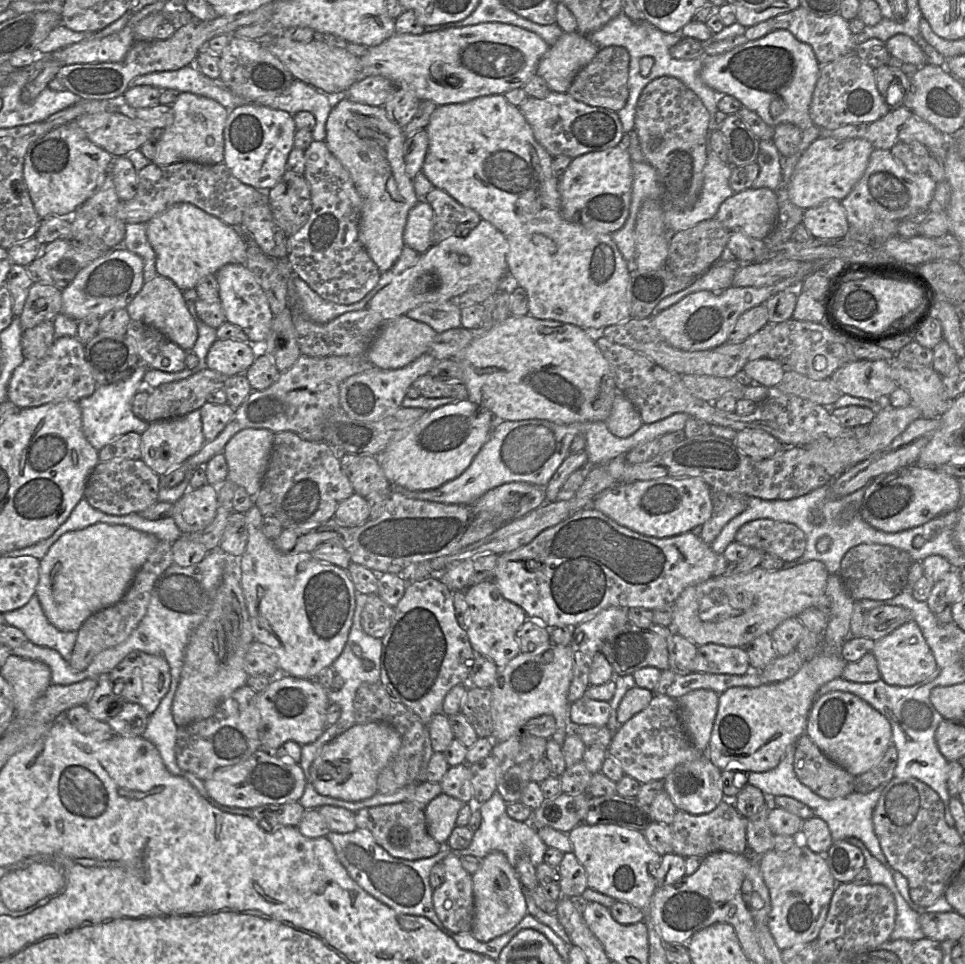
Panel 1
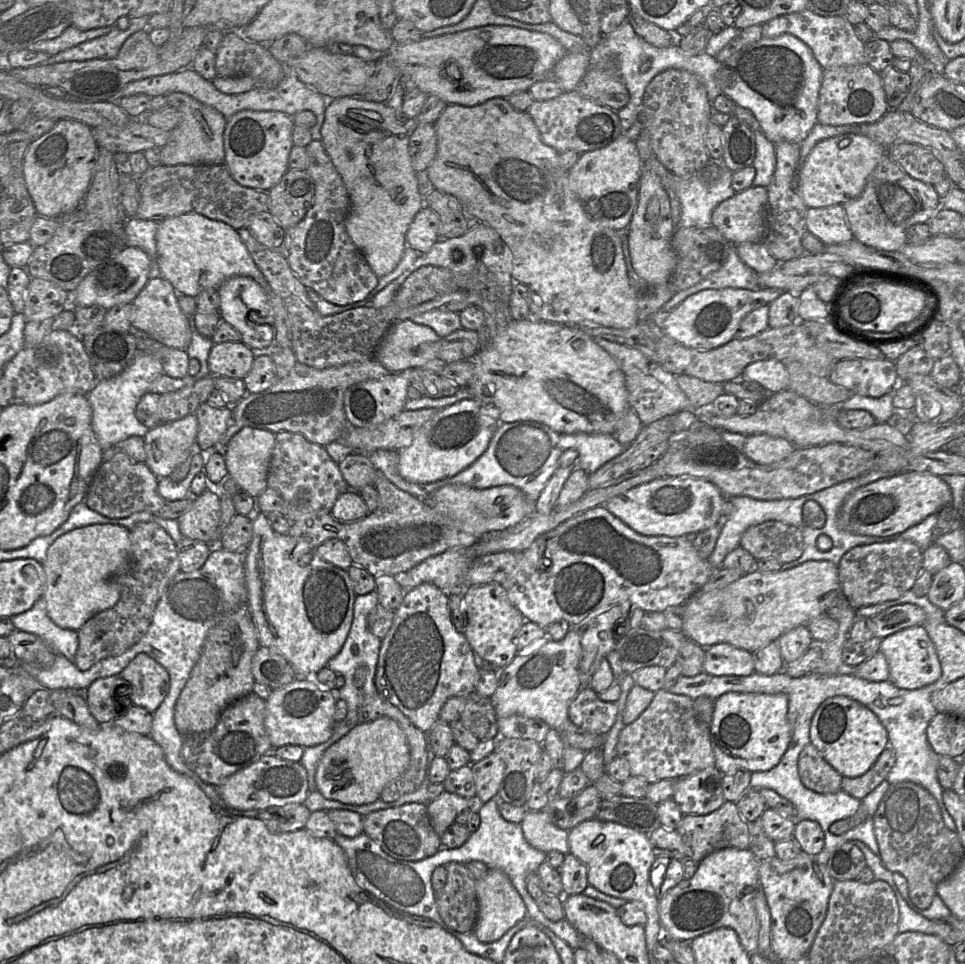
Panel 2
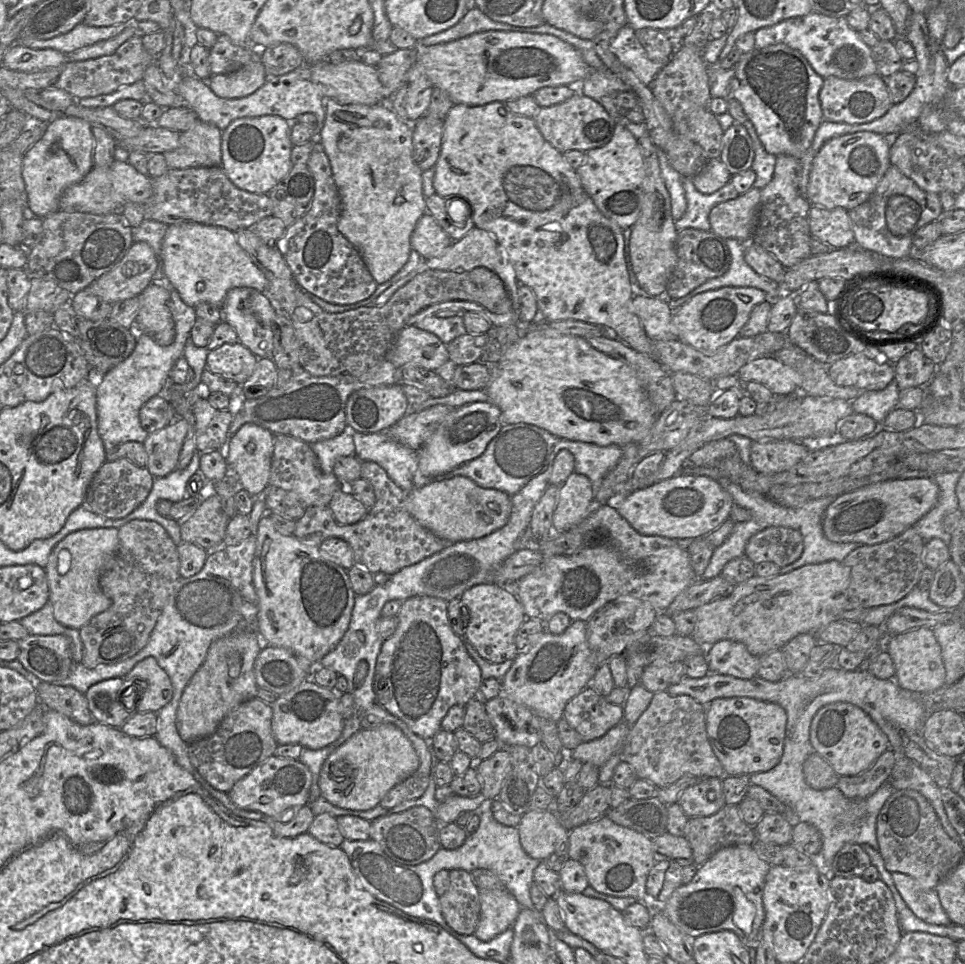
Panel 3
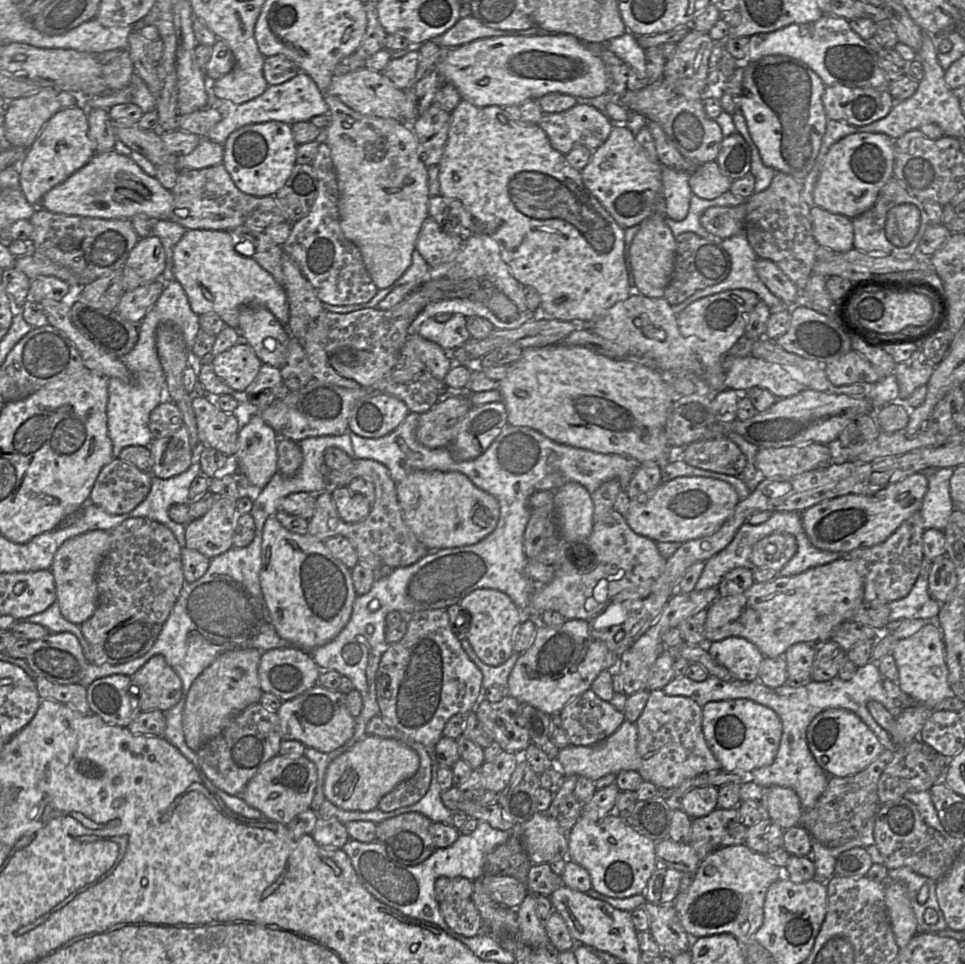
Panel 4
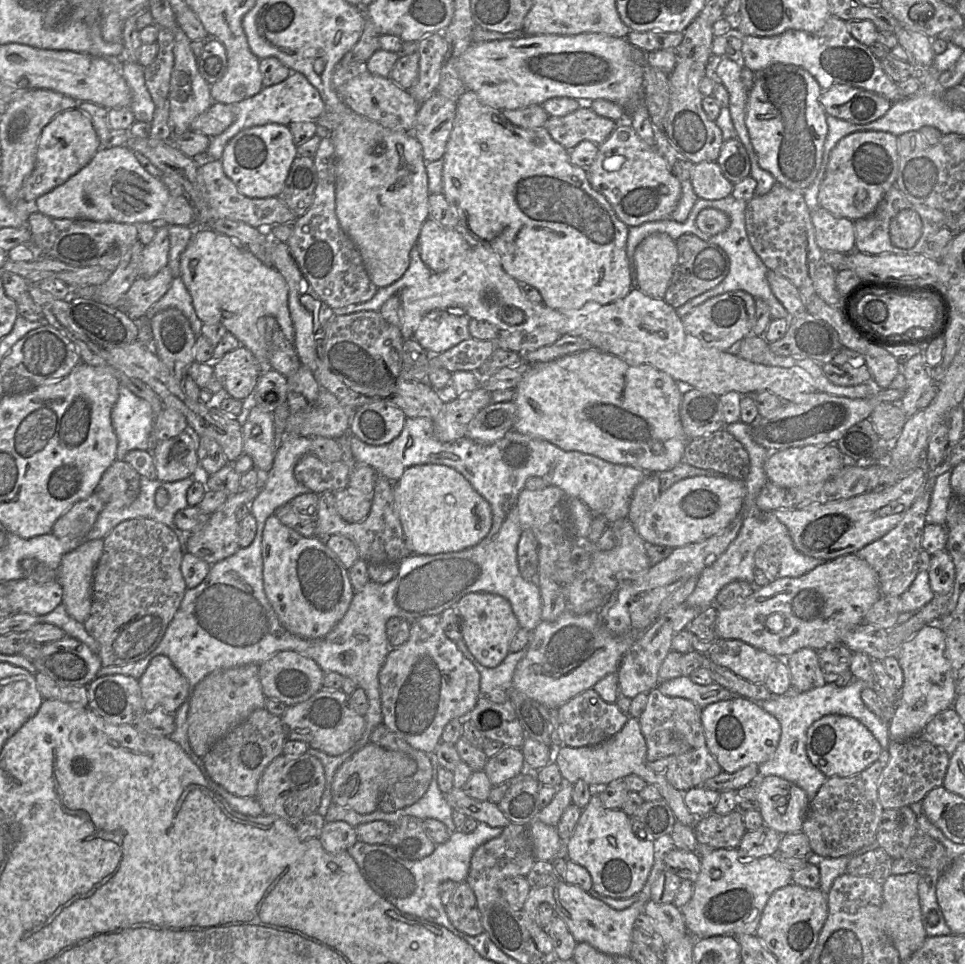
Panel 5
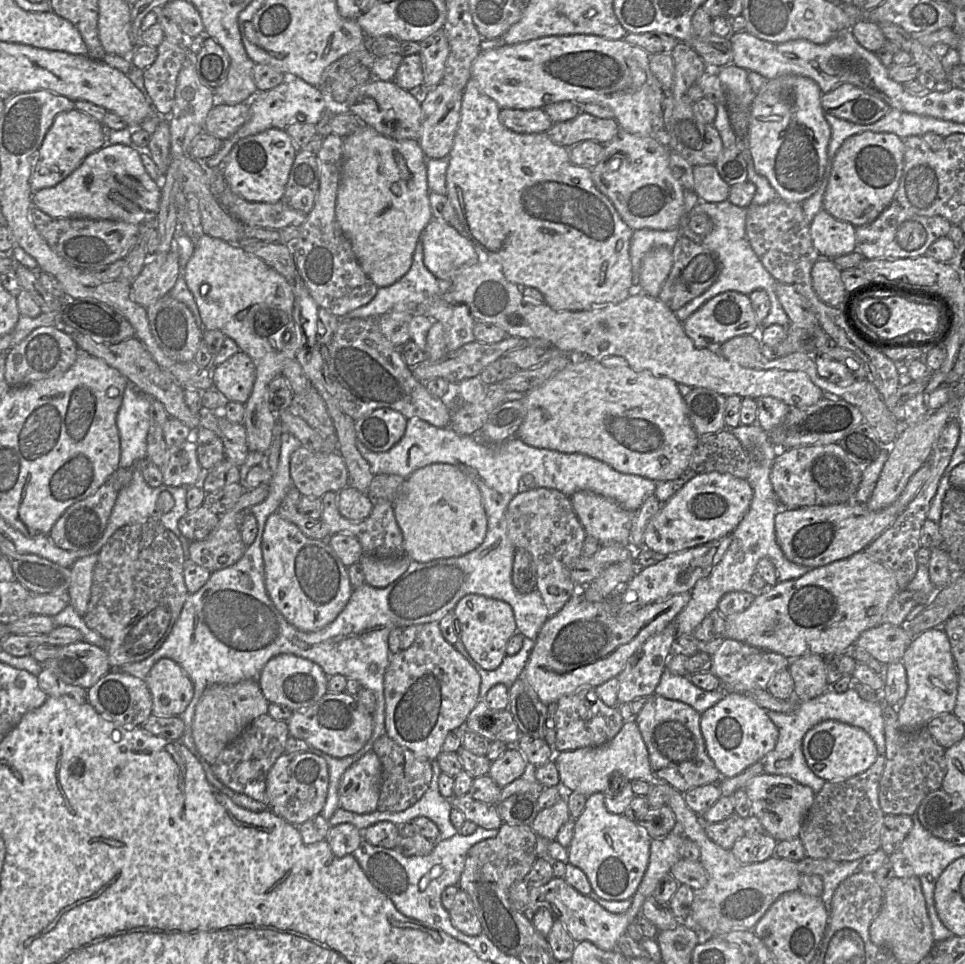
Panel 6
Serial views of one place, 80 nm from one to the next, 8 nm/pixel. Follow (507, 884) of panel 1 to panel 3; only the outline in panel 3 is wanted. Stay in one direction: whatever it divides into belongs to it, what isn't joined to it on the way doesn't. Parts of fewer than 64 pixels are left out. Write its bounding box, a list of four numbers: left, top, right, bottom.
[473,888,522,941]

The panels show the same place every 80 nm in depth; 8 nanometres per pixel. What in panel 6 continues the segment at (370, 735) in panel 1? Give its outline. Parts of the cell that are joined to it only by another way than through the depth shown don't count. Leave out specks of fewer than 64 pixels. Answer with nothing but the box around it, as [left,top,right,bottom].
[339,750,381,814]

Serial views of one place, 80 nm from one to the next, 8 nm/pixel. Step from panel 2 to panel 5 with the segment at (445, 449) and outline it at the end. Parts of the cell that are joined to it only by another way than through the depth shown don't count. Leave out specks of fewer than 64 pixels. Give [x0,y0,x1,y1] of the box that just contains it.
[466,401,516,443]

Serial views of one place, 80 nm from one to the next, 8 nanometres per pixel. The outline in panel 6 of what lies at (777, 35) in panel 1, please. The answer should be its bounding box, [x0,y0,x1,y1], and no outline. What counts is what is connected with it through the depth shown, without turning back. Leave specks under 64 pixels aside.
[748,74,831,203]

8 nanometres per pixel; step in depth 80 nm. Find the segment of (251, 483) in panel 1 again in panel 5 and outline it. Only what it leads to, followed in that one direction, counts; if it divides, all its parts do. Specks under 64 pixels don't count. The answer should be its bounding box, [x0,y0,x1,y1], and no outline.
[242,406,276,475]

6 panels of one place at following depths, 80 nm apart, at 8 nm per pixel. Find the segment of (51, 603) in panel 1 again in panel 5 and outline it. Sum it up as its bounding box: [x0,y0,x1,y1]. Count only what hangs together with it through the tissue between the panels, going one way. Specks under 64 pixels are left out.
[57,539,103,623]

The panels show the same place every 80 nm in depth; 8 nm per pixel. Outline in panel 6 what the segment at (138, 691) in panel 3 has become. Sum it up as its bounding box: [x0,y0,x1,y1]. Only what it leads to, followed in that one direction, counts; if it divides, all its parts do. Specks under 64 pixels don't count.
[145,658,194,716]

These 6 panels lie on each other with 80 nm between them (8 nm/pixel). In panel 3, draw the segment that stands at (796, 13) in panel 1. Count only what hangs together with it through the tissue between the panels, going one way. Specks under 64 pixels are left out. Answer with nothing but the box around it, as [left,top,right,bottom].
[754,12,877,80]

